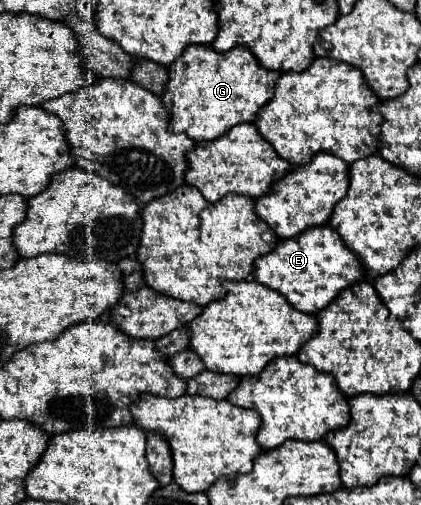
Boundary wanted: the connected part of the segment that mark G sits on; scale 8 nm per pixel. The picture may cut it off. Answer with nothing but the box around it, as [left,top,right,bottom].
[162,45,278,141]

